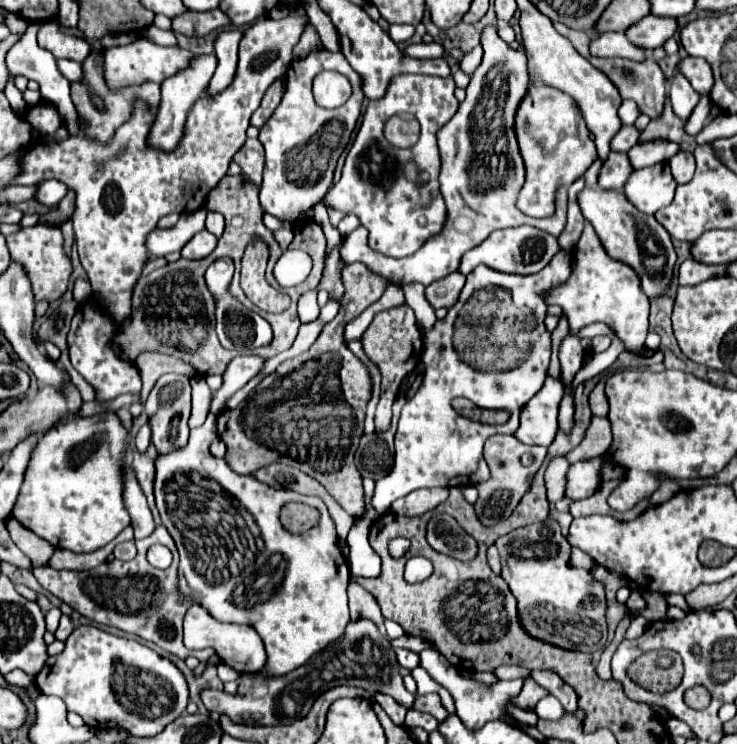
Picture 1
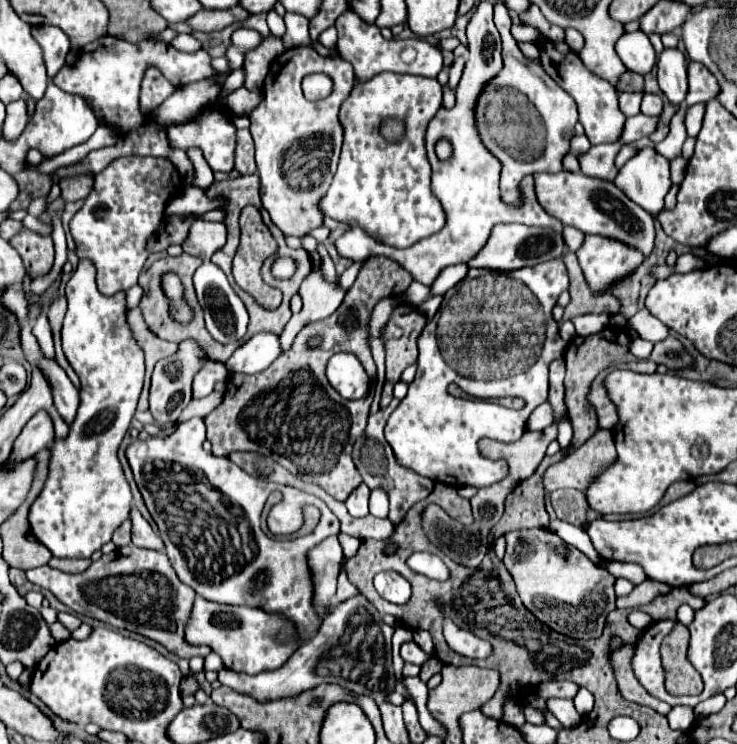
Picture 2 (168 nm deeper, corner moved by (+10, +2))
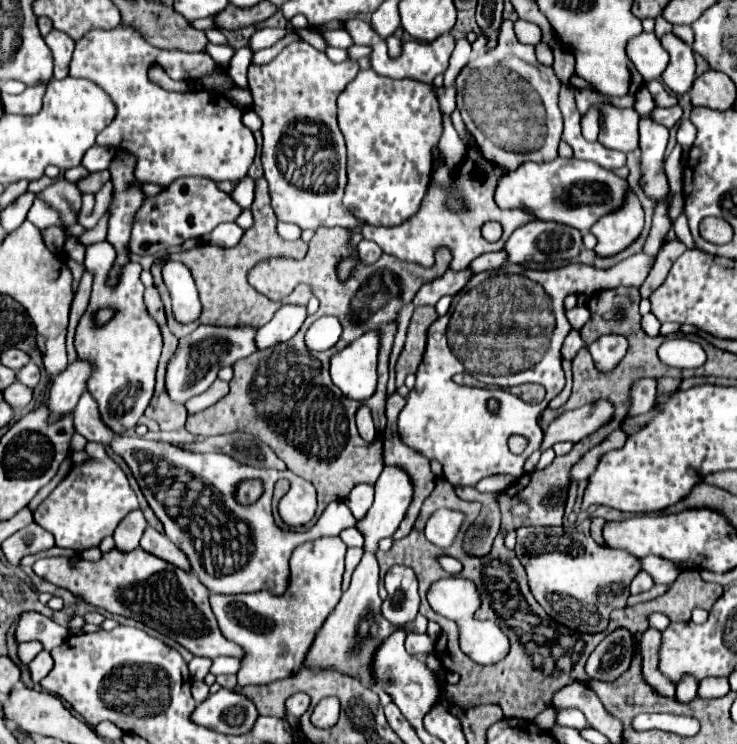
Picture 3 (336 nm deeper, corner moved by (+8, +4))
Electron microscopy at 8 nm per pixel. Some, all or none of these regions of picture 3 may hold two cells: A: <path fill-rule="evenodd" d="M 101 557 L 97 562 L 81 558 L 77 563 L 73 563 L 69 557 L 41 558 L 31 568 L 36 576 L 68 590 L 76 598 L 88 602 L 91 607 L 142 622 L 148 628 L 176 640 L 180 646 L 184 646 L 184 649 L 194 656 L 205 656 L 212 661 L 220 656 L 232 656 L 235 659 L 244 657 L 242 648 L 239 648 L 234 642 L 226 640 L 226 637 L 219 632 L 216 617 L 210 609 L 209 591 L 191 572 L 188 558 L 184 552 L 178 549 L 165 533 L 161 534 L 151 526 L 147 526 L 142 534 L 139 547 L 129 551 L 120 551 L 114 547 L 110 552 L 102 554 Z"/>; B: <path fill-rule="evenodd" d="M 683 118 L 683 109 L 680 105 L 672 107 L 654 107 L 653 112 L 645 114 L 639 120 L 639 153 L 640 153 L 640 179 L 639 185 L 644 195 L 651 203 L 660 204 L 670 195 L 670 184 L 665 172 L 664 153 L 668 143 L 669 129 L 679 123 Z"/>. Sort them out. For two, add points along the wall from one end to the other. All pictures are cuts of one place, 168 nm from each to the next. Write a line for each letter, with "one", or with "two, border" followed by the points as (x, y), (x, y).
A: two, border (139, 547), (165, 560), (190, 571)
B: two, border (645, 117), (648, 116), (669, 128)

